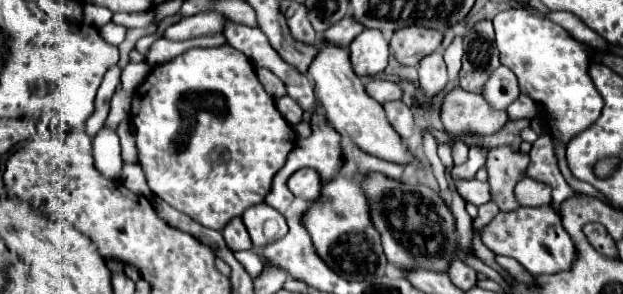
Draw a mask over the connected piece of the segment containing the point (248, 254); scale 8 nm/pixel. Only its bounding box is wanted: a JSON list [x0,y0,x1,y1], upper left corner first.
[234,251,262,277]

